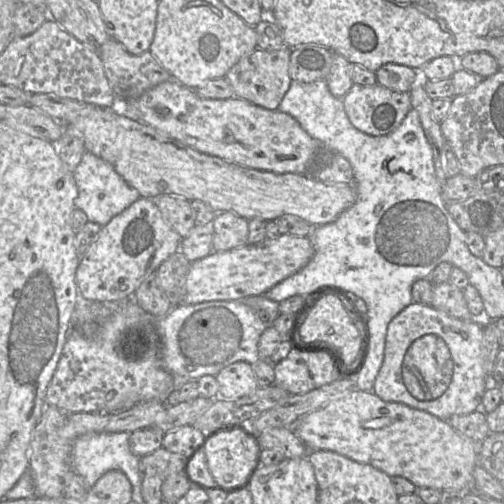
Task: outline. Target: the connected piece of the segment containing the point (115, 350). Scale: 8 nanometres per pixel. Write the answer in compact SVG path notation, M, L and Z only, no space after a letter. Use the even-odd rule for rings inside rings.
M134 295L131 298L121 300L120 302L102 302L102 303L117 303L116 311L106 318L99 319L91 323L84 323L78 327L73 325L67 336L61 356L52 377L52 380L47 388L45 395L46 405L53 405L66 413L91 412L91 413L116 413L122 410L129 409L136 404L148 401L157 401L166 403L169 395L175 390L173 376L168 372L161 356L161 341L158 330L156 328L156 317L144 311L135 301Z

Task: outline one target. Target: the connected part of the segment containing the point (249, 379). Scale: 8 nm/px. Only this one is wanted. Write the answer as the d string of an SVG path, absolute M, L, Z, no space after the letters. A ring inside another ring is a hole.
M244 361L225 367L215 377L219 385L219 397L225 400L248 396L259 387L252 365Z

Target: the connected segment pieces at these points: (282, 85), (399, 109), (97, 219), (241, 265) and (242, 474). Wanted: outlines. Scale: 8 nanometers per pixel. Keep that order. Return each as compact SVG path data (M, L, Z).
M289 47L275 51L256 48L244 55L224 76L233 87L234 97L248 100L269 110L278 109L292 81L289 75L290 51Z
M353 83L342 101L352 125L372 136L387 135L394 131L412 108L409 92L398 92L378 83L374 85Z
M90 152L83 154L73 172L73 177L78 188L78 196L74 200L75 208L82 210L87 215L88 221L100 226L106 225L114 216L141 197L139 192L131 187L110 163Z
M281 234L276 239L264 239L226 251L212 251L191 263L186 279L184 304L208 301L238 300L263 295L276 284L305 267L315 248L310 237Z
M239 430L214 436L206 443L203 450L205 450L208 473L217 484L225 487L242 483L254 466L255 444Z

